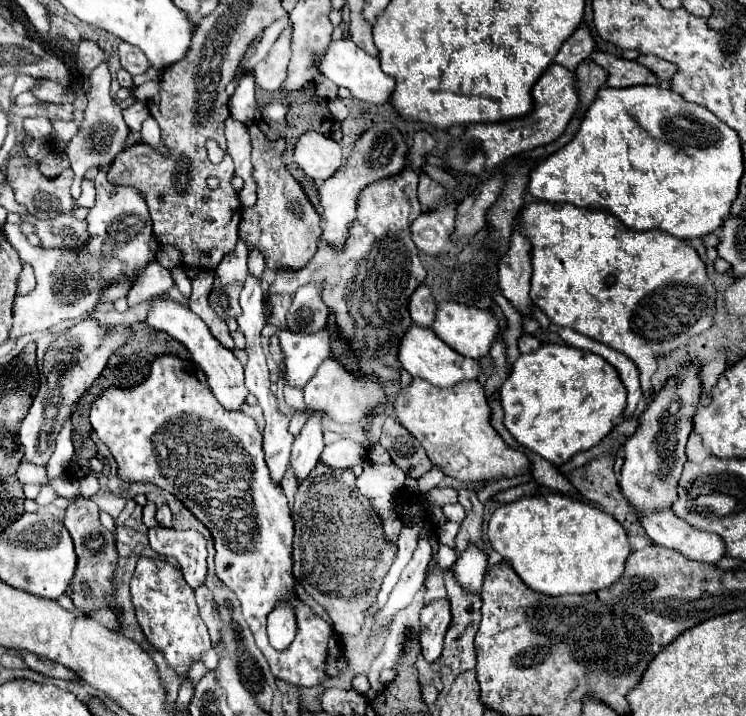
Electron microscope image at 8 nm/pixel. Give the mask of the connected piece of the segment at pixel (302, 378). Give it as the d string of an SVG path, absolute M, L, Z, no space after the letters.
M265 324L262 336L270 338L278 331L278 342L284 354L284 382L294 388L304 388L318 366L330 356L330 332L324 328L316 334L292 334Z

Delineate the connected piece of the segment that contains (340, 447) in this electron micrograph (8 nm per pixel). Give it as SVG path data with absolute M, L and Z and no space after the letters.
M338 440L324 448L320 462L328 468L352 468L364 462L366 450L362 444L352 440Z

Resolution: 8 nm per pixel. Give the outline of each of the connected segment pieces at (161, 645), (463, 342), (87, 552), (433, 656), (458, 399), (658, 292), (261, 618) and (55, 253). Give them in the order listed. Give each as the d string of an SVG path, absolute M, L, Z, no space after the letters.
M140 558L136 572L130 580L132 604L136 608L138 624L154 648L164 652L166 662L180 674L186 676L194 662L202 660L208 670L218 668L218 654L212 648L208 628L198 614L194 590L182 578L182 572L172 564L158 558Z
M440 302L432 330L436 332L436 336L442 342L446 342L458 354L478 360L478 358L484 358L488 354L494 338L498 336L498 318L486 310L480 310L480 308L460 306L456 302Z
M76 500L74 504L68 506L64 526L68 528L74 550L76 550L76 574L70 582L70 598L76 608L80 608L86 616L92 612L98 612L100 608L110 608L116 610L114 602L114 586L112 578L116 572L116 562L118 562L118 552L116 552L116 540L110 530L106 530L100 520L98 520L98 506L92 500Z
M434 600L420 612L420 646L426 662L434 664L440 658L450 620L452 614L448 600Z
M412 378L392 400L396 420L420 442L434 466L446 476L466 484L486 478L512 478L530 472L530 460L504 444L490 426L490 408L480 382L458 382L458 386L436 388L422 378Z
M530 202L524 206L518 214L518 226L532 246L532 302L554 324L568 326L626 354L640 370L642 398L652 394L650 378L656 372L656 356L676 350L686 344L690 336L710 328L716 288L706 276L704 262L686 240L660 230L630 230L606 210L588 210L554 202Z
M158 356L141 384L130 388L108 386L92 404L90 422L98 438L114 456L118 464L118 476L124 482L148 482L168 490L180 498L186 508L190 508L190 512L212 532L216 542L216 576L226 586L230 586L242 602L242 614L254 634L256 646L266 656L276 678L294 686L314 686L346 668L346 658L342 658L338 652L332 626L312 614L312 610L298 596L292 600L298 620L298 634L292 646L288 646L284 652L278 652L266 638L266 616L270 610L276 606L276 602L286 600L288 594L296 594L292 578L294 522L290 518L288 500L282 492L282 486L270 480L270 470L262 454L262 434L256 426L256 420L244 416L242 412L226 412L208 388L206 376L198 364L178 356Z
M106 184L96 186L96 206L86 216L88 232L92 234L92 238L90 238L88 246L82 250L60 250L60 248L56 248L56 250L44 250L42 248L40 250L40 246L28 244L26 236L20 232L20 228L16 224L4 224L2 232L6 234L6 240L10 244L14 244L20 260L34 268L34 276L38 282L38 286L32 294L20 296L14 302L14 326L12 326L12 330L18 336L24 336L24 332L32 334L32 332L48 330L48 328L52 328L52 326L68 320L68 318L78 318L78 316L88 314L98 304L98 296L100 296L100 290L104 286L118 280L120 276L126 276L128 280L134 282L136 272L152 260L152 252L148 250L148 242L150 242L150 234L152 234L152 220L150 220L146 200L142 198L142 192L134 190L130 186L114 186L116 190L112 196L112 192L108 194L108 188L110 186L106 186Z

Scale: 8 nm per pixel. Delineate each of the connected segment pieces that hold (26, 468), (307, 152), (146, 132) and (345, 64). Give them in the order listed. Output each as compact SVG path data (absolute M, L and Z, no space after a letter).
M20 462L18 470L16 470L16 478L22 484L44 484L46 482L46 472L44 472L44 468L32 466L28 462Z
M304 132L294 148L294 162L312 180L326 180L342 166L342 146L322 132Z
M148 116L148 118L144 120L140 134L142 134L142 142L146 142L146 144L162 150L162 152L166 150L164 144L162 144L162 138L160 138L160 126L158 126L158 122L156 122L152 116Z
M350 38L330 42L328 52L320 58L318 70L320 70L328 80L332 80L336 86L348 88L354 98L364 100L364 102L368 102L368 104L376 104L376 106L388 104L388 100L392 98L394 86L396 86L394 78L382 72L378 58L366 54L366 52L364 52L362 48L358 48Z

